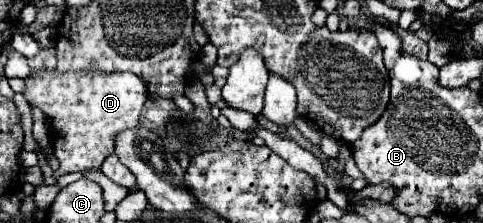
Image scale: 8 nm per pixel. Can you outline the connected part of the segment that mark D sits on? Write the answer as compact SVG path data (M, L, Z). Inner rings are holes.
M58 70L34 74L26 78L26 90L24 98L40 108L46 118L52 124L54 130L54 154L60 160L60 168L53 176L58 179L66 172L82 172L88 168L100 168L102 162L112 154L114 150L114 134L134 128L140 118L140 110L144 102L148 100L149 94L146 85L138 76L124 72L124 74L100 74L100 72L68 72L60 74Z

